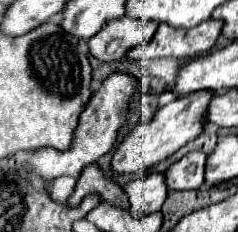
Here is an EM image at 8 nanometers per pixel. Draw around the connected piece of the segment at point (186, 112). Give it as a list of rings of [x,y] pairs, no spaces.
[[[198,90],[192,94],[184,94],[182,98],[172,100],[168,106],[162,106],[150,124],[136,126],[124,142],[118,146],[114,158],[112,158],[112,170],[118,174],[133,174],[146,172],[150,166],[156,166],[158,162],[172,156],[176,150],[186,146],[188,142],[196,140],[204,128],[206,128],[206,110],[210,100],[214,98],[212,90]]]

